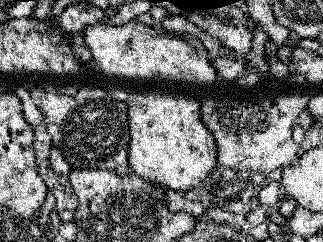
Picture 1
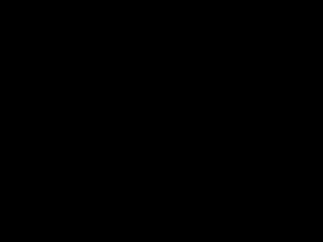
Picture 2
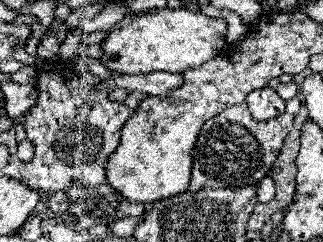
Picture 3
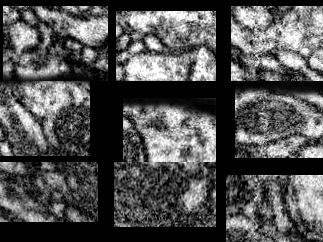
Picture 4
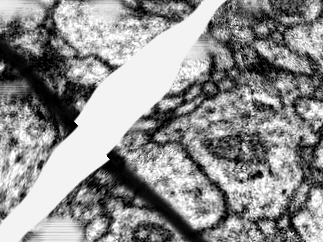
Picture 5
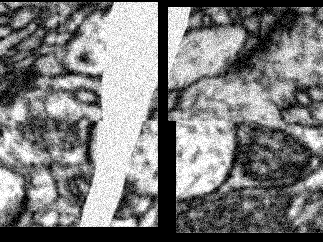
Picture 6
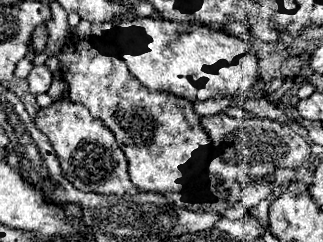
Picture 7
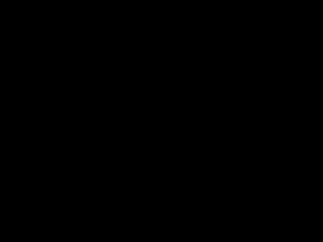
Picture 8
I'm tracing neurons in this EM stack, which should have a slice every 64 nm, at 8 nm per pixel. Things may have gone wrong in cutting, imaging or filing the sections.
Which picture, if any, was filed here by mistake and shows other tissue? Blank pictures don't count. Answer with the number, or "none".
none

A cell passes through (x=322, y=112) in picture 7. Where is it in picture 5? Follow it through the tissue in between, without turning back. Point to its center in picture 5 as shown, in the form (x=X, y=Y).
(x=316, y=112)

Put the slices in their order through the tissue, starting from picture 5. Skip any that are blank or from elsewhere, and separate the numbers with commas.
5, 1, 3, 6, 4, 7

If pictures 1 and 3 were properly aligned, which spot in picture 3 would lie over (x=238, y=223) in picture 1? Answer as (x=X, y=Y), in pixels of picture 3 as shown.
(x=86, y=241)

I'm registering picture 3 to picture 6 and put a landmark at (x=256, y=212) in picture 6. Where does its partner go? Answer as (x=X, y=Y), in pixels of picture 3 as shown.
(x=216, y=213)

